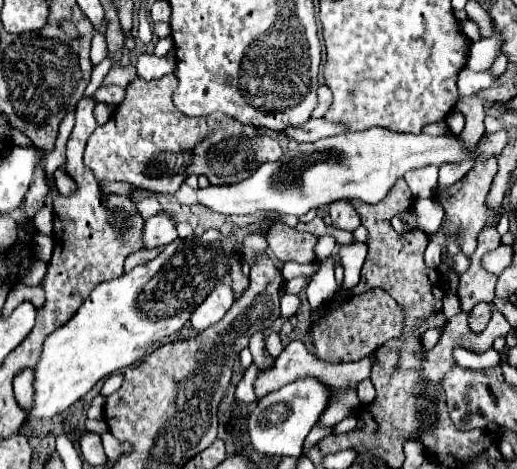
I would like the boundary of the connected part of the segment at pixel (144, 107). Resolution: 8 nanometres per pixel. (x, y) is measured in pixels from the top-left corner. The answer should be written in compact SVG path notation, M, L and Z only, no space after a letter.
M167 74L159 80L133 80L127 86L125 100L115 106L107 124L97 126L97 130L89 136L85 148L85 166L95 174L97 182L129 182L137 188L157 192L157 194L175 194L181 182L191 174L203 174L211 184L235 184L251 176L263 162L273 162L281 158L281 146L277 140L263 136L255 126L245 126L225 114L189 118L179 112L171 100L177 88L177 76Z

